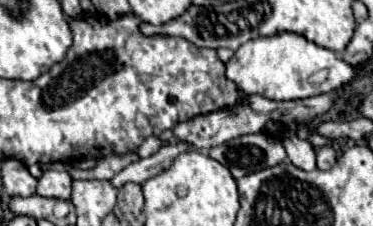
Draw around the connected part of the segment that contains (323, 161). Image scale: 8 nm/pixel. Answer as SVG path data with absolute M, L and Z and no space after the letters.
M323 145L317 149L317 167L319 169L331 169L337 161L337 153L331 145Z

